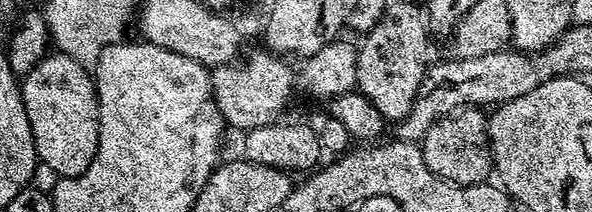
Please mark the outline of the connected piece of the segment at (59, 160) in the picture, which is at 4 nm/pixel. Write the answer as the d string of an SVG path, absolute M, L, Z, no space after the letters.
M50 52L40 63L24 74L20 82L23 107L27 111L27 119L31 123L31 135L35 143L38 162L45 165L58 178L77 177L95 159L95 151L99 147L99 103L97 87L90 70L86 66L75 63L66 53Z

